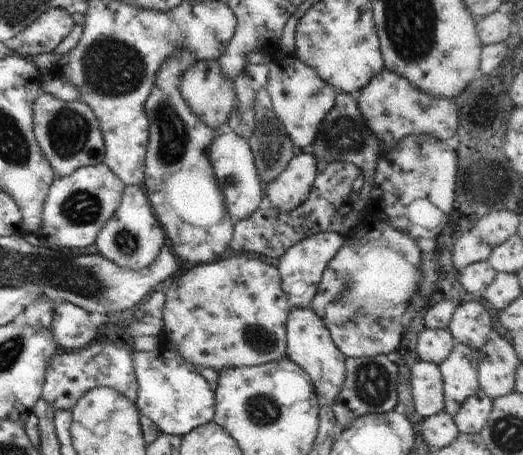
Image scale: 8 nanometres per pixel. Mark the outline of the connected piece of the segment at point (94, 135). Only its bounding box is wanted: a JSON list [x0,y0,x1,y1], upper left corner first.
[33,92,105,177]

